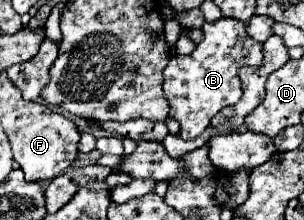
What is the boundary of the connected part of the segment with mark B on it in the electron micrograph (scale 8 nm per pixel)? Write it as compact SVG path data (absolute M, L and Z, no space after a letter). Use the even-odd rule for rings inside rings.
M232 18L204 22L204 40L188 56L172 56L164 68L164 96L170 102L170 116L180 122L182 140L200 136L200 124L210 124L210 118L224 106L232 106L242 98L240 68L262 66L264 44L246 32L246 24Z

